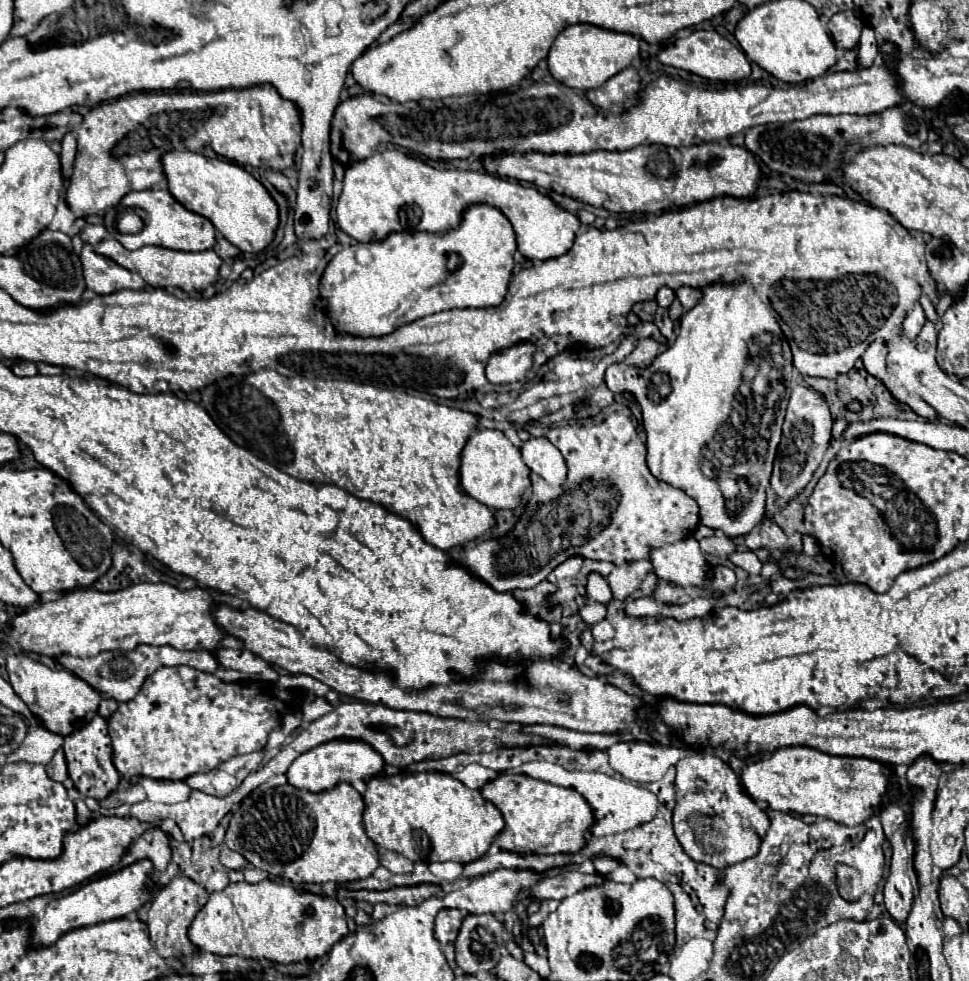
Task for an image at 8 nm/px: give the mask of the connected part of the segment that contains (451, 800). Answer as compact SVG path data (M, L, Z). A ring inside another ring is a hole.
M405 773L372 778L364 794L364 830L368 838L386 850L402 852L420 864L454 860L460 864L482 858L504 828L498 808L484 800L480 790L470 790L450 774Z

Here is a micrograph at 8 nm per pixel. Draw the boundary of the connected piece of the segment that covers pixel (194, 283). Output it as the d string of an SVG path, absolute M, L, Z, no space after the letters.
M102 238L94 250L106 258L112 258L112 262L116 262L126 270L138 272L140 278L152 288L174 286L187 293L202 292L208 286L215 284L219 280L219 270L223 264L220 263L220 258L214 249L202 250L202 252L176 252L176 250L146 244L134 252L128 252L120 242L112 238Z

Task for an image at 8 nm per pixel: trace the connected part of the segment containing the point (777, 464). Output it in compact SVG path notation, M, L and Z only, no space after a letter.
M796 384L790 390L790 398L786 406L786 420L782 424L782 440L778 444L778 456L774 460L774 468L770 476L770 484L774 492L784 502L788 502L798 492L802 492L802 488L812 480L814 470L818 468L818 464L822 462L828 450L830 428L832 428L832 420L830 420L824 398L816 394L814 390L810 390L808 386Z

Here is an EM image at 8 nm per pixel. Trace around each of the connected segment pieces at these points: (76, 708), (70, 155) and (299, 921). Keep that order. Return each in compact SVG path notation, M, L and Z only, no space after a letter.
M10 652L6 656L6 670L8 670L8 682L12 684L14 692L24 700L28 710L42 720L42 724L60 736L68 736L80 728L84 728L94 716L98 708L98 694L92 690L84 680L76 678L68 670L48 668L28 656L20 656Z
M66 132L62 136L62 152L60 152L60 162L62 162L62 174L64 174L64 178L72 172L74 156L76 156L76 140L74 140L72 132Z
M272 880L258 884L238 882L220 892L212 892L188 928L190 942L208 954L234 954L276 964L322 958L346 934L346 914L338 900L312 892L296 892L292 886Z

